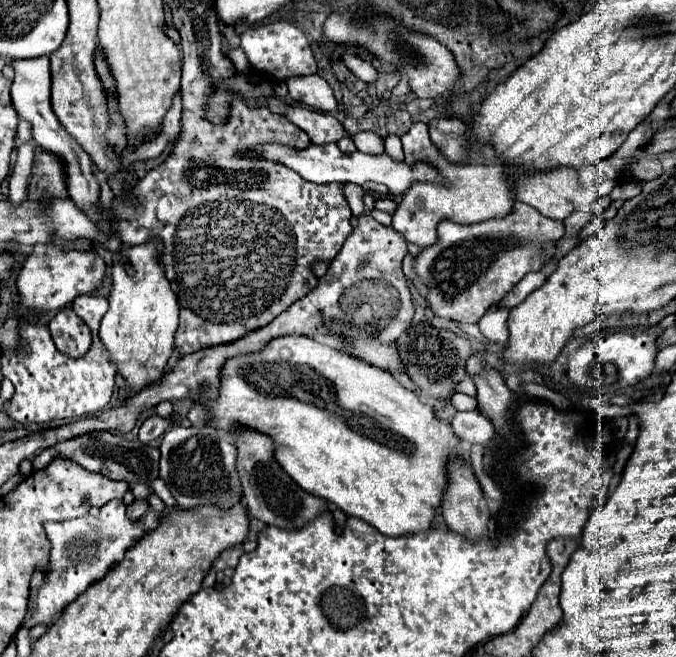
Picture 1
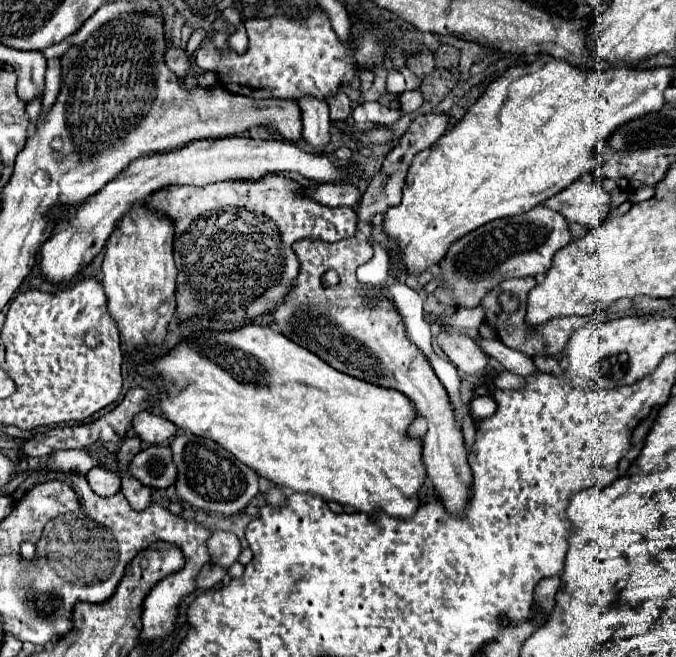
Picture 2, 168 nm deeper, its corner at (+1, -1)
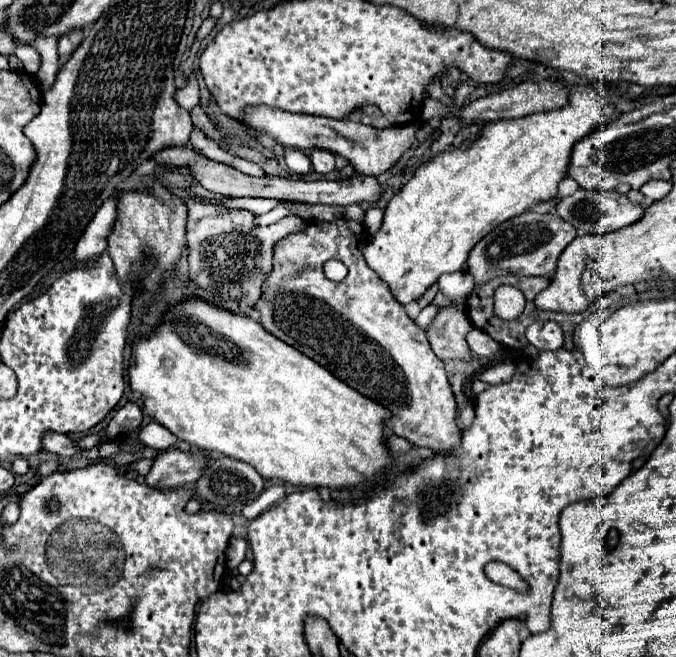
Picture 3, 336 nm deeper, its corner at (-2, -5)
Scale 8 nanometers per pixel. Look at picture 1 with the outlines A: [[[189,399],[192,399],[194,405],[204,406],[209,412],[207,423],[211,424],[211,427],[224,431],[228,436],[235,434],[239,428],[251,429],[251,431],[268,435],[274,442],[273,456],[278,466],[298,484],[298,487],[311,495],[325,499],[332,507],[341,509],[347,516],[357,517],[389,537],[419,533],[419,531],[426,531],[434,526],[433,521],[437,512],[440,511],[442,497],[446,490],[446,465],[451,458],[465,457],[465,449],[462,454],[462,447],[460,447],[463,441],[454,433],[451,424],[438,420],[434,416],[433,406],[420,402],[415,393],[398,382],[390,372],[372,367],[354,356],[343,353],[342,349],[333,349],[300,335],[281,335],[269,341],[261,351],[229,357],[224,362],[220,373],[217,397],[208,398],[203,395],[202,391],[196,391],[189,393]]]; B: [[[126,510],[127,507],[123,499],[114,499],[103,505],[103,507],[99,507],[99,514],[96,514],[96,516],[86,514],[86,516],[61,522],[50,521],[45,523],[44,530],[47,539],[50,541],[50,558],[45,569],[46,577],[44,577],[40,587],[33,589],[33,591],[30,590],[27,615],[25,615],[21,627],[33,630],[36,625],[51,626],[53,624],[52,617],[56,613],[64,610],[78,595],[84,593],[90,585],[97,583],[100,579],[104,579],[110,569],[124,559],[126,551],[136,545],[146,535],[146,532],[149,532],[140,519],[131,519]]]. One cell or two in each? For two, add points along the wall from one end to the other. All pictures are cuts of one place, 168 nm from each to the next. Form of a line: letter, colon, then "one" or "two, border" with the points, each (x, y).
A: one
B: one

